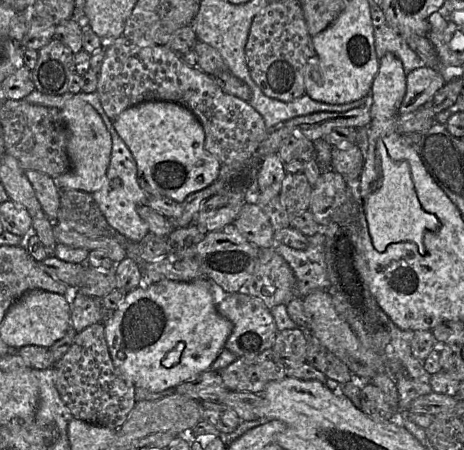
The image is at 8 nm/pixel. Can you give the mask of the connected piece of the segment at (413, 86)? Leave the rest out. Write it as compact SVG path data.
M428 66L412 70L406 78L407 88L399 107L399 115L425 106L446 83L445 78L436 68Z

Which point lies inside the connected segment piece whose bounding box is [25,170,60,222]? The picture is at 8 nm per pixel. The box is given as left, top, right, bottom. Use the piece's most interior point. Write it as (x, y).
(46, 189)

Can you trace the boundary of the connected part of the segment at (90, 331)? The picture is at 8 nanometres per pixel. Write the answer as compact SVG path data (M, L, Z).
M103 323L93 324L79 332L68 351L53 365L55 386L74 418L117 430L125 423L136 403L135 386L116 370Z

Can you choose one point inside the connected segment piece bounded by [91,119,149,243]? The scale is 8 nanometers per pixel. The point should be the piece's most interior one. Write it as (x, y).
(120, 196)

